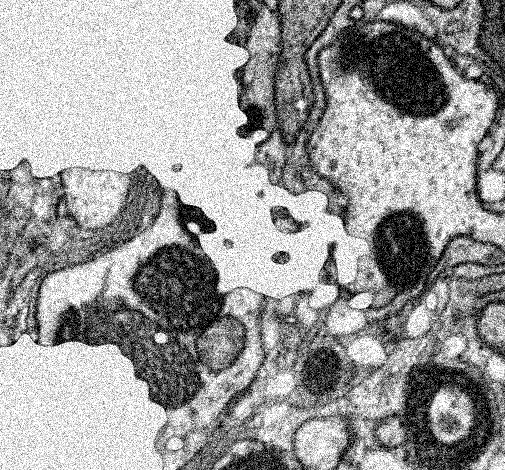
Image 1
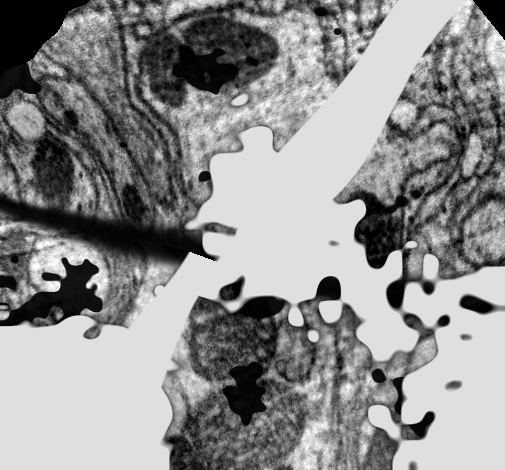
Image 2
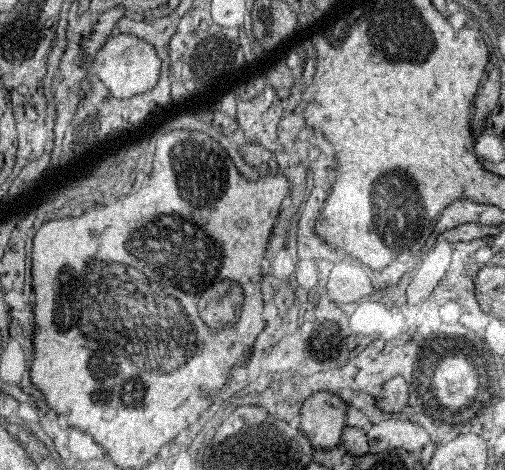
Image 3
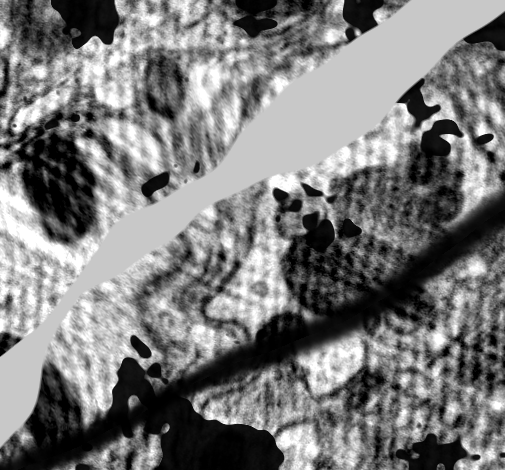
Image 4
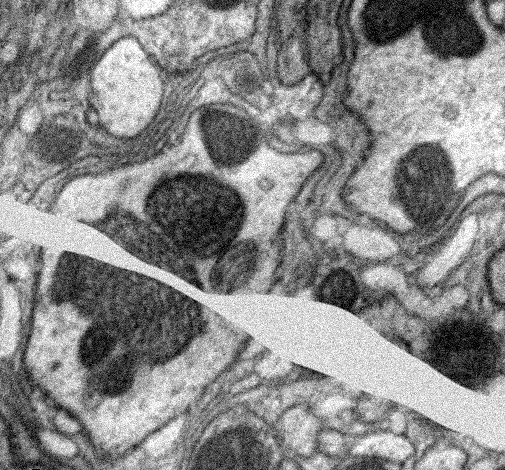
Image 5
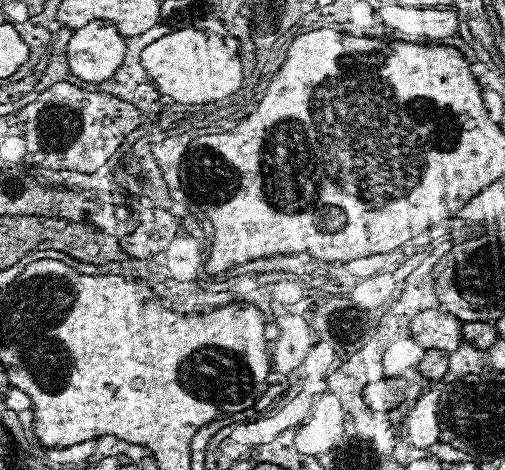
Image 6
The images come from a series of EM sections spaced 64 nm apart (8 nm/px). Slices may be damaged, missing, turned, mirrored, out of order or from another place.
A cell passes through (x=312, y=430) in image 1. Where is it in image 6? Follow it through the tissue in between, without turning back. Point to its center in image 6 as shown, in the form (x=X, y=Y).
(x=434, y=328)

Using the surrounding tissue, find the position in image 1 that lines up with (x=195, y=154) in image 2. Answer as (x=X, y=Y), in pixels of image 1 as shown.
(x=333, y=130)

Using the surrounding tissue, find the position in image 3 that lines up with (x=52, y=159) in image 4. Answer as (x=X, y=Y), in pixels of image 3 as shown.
(x=401, y=230)

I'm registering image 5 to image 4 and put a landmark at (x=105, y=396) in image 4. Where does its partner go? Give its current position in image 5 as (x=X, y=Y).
(x=395, y=54)

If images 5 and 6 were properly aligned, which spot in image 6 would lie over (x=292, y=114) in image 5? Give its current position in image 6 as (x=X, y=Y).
(x=169, y=234)

